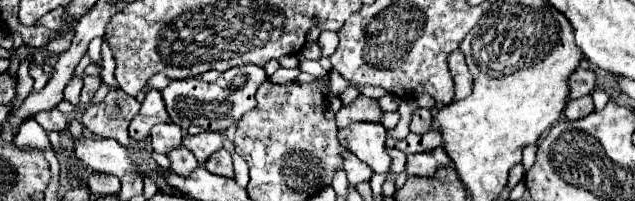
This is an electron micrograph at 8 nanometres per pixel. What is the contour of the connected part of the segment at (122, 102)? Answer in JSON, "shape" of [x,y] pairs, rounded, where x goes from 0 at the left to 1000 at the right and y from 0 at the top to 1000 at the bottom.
{"shape":[[[175,448],[167,488],[148,527],[139,527],[129,567],[129,627],[161,687],[180,687],[189,716],[205,716],[202,627],[217,567],[220,507],[192,448]]]}

